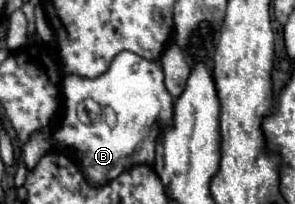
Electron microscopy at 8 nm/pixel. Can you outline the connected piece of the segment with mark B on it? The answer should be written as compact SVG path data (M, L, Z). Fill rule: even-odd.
M121 51L107 73L95 79L81 75L65 75L61 81L63 113L59 125L53 129L53 147L61 151L75 151L79 167L91 185L103 185L115 179L123 169L135 163L153 165L155 139L161 127L171 125L173 97L163 83L163 67L159 59L143 59L131 51ZM83 99L93 99L101 107L111 107L117 115L115 125L83 125L77 123L75 107Z

